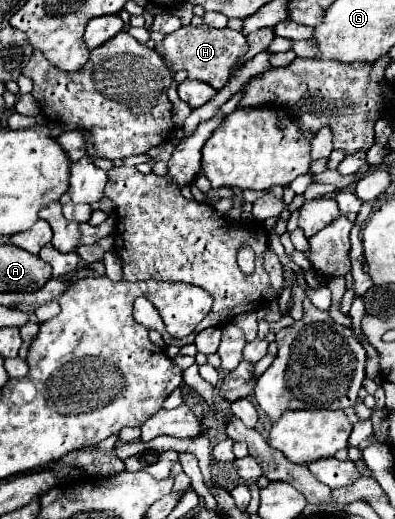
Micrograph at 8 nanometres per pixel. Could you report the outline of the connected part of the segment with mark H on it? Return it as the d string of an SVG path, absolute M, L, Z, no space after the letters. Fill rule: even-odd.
M206 24L200 26L186 26L166 36L164 42L156 44L156 50L160 56L164 56L170 62L170 70L188 70L188 78L200 80L210 84L214 90L220 90L226 86L230 72L238 64L238 60L246 54L248 42L242 32L230 30L230 28L210 28Z

